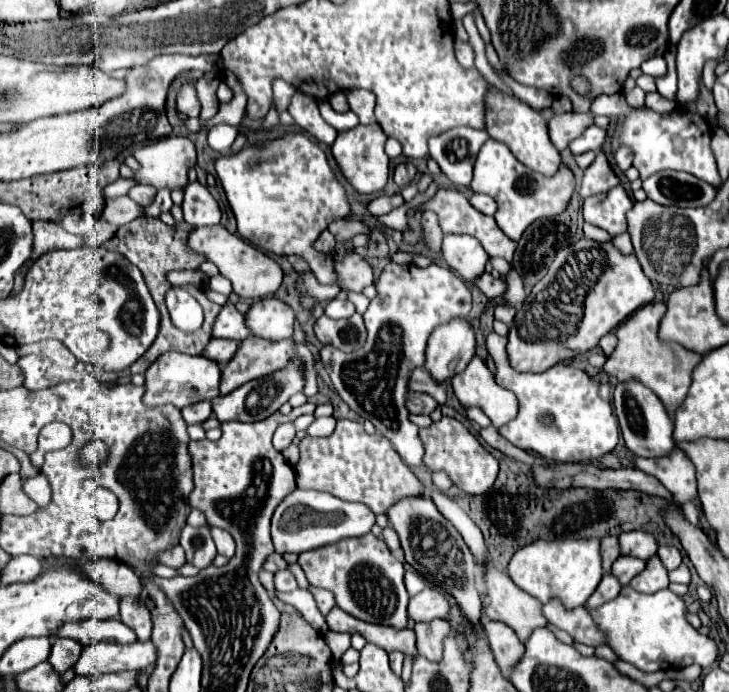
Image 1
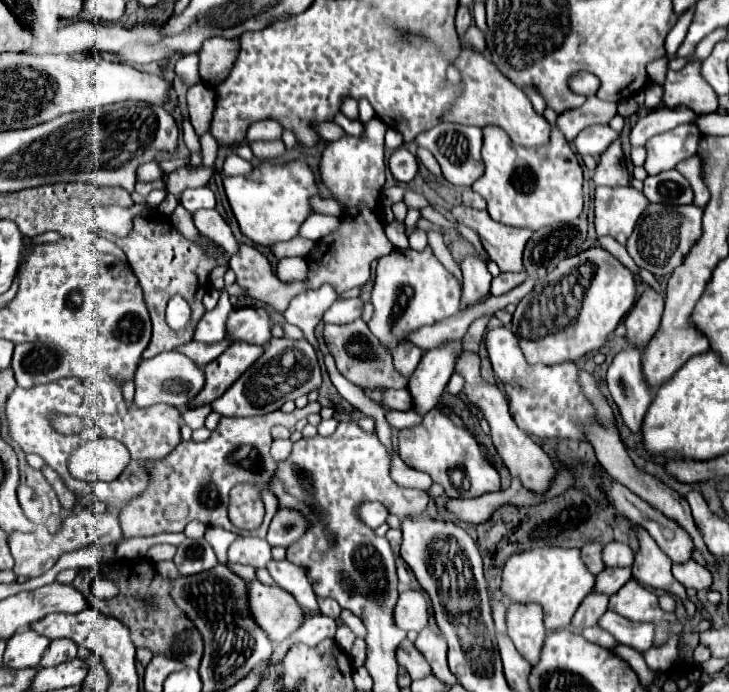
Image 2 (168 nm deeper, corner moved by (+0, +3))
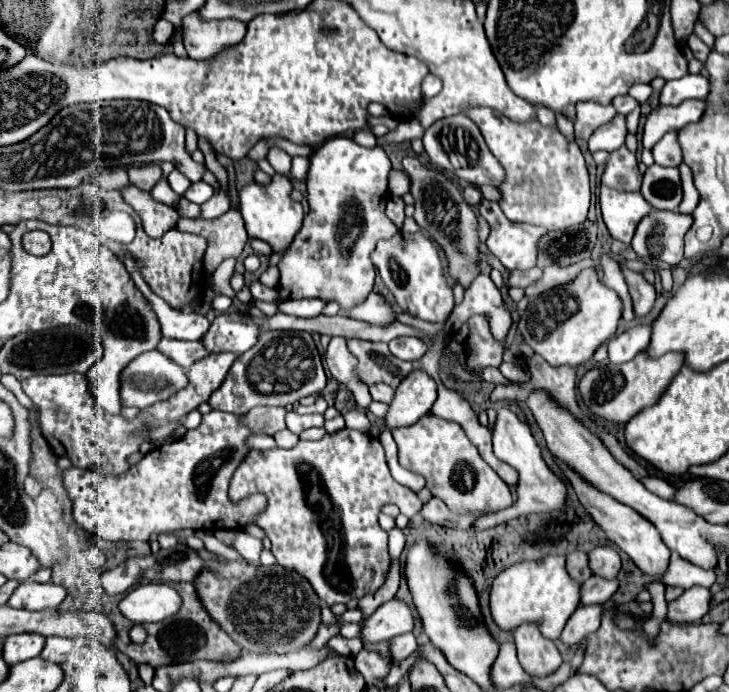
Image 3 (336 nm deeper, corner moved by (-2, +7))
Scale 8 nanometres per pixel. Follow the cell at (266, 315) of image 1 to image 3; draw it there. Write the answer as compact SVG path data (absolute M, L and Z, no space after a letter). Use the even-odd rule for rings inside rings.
M225 312L213 320L211 328L207 330L207 336L203 336L203 340L199 342L207 348L209 354L243 354L257 342L259 334L261 330L253 324L247 314Z

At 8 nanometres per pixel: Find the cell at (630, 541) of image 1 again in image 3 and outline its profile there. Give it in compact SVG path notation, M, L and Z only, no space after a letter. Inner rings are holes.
M599 546L599 548L589 552L589 564L591 564L593 576L613 580L621 568L621 558L613 548Z

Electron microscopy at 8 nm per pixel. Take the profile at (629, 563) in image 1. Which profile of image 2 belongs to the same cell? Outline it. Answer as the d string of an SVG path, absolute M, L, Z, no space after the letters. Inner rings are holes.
M605 568L597 574L597 584L593 590L603 594L615 594L627 580L631 580L631 568Z

